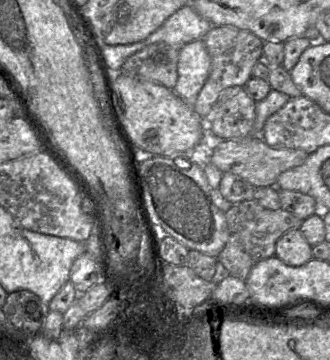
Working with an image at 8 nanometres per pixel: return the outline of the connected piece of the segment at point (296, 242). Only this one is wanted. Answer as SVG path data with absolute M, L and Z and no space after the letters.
M291 229L277 241L275 256L290 266L301 266L311 260L312 246L299 229Z

